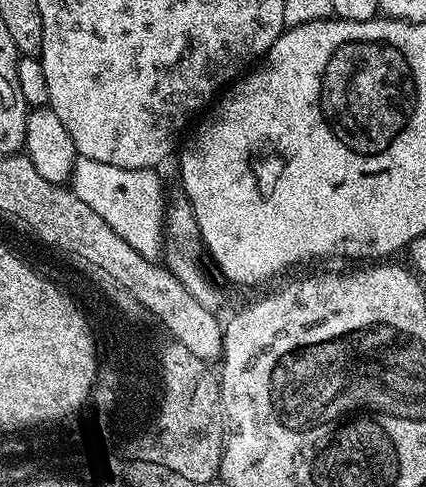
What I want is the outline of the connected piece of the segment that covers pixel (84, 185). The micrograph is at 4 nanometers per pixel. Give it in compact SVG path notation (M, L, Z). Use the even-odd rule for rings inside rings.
M79 156L69 187L137 254L158 261L165 248L165 196L163 200L163 184L157 173L155 168L109 166L109 162L93 162L93 158Z

